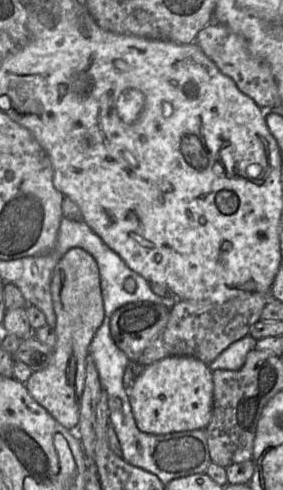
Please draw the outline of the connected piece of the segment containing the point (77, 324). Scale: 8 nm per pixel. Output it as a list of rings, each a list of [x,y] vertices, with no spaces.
[[[80,247],[69,249],[54,268],[50,290],[56,315],[53,357],[45,369],[33,371],[25,387],[57,422],[75,431],[80,418],[89,346],[104,318],[99,269],[92,255]]]

